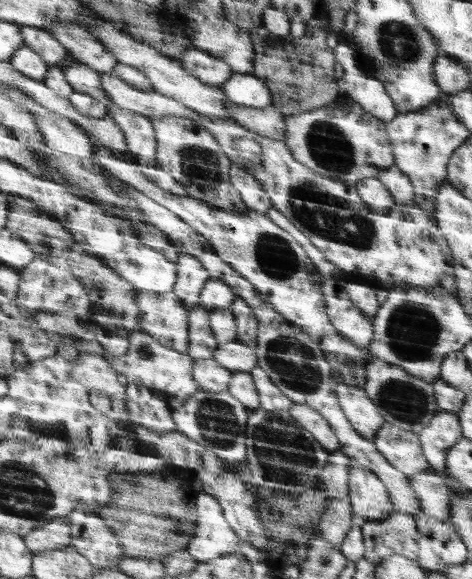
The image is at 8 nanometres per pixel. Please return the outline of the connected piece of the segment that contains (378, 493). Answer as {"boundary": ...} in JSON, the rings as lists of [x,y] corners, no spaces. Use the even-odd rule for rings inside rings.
{"boundary":[[[350,459],[350,502],[357,519],[379,521],[394,511],[393,500],[382,479]]]}

